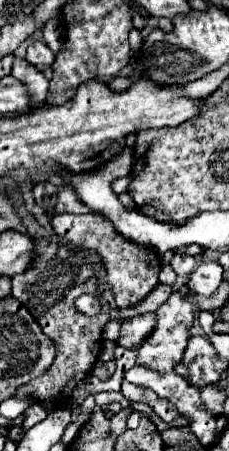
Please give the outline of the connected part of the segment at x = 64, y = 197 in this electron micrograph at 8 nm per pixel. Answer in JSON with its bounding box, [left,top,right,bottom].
[56,186,84,214]

